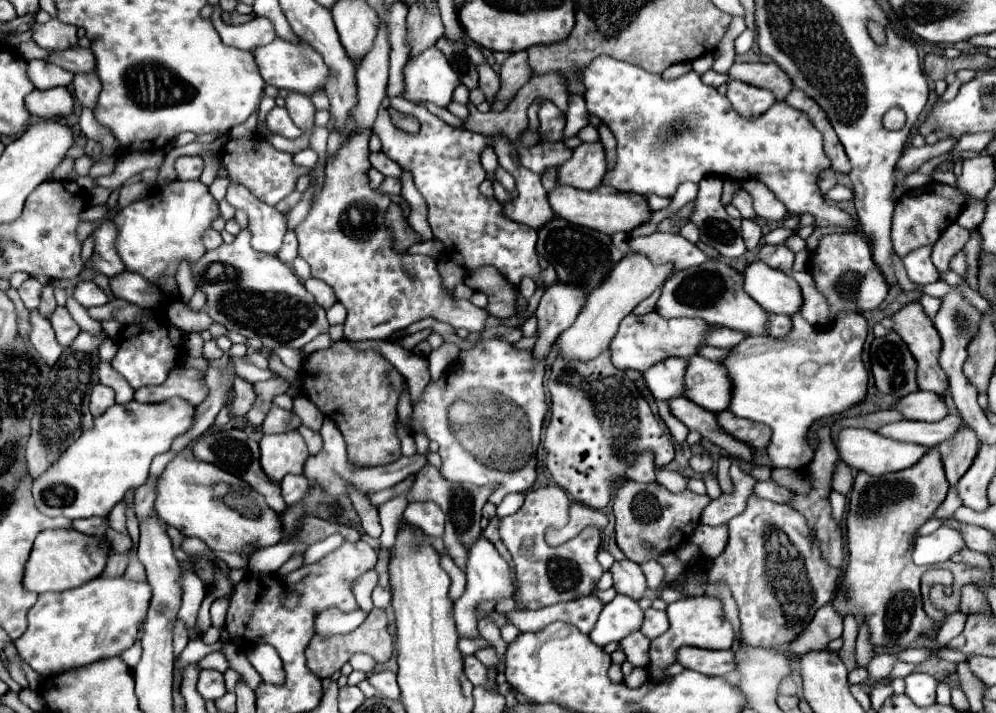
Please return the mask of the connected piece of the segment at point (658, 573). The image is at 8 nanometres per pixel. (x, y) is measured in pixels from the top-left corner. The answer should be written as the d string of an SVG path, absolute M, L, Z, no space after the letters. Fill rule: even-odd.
M649 560L647 564L641 564L641 570L643 570L643 574L647 576L647 586L649 586L651 590L655 590L655 588L659 588L661 584L665 584L665 568L663 568L659 562Z

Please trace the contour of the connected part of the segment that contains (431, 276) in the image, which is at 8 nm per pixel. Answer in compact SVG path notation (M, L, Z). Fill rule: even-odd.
M359 132L327 164L325 182L303 224L297 228L299 256L311 266L311 276L327 282L339 302L347 308L345 340L385 340L395 330L407 328L423 318L447 322L469 332L483 330L489 316L469 300L455 298L441 280L437 260L431 256L395 252L393 234L385 224L383 212L391 198L369 184L369 136Z

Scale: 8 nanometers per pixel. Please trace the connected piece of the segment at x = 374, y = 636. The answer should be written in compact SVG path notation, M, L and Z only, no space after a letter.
M373 608L373 610L369 612L369 616L365 618L365 622L363 622L357 630L353 630L353 632L349 632L349 634L335 634L335 636L325 636L325 638L323 638L321 634L315 634L315 636L311 638L307 650L305 650L307 668L309 668L317 678L323 680L323 678L329 678L331 674L339 672L341 666L343 666L353 654L357 654L357 652L371 654L371 656L375 658L375 662L379 662L379 664L383 664L383 662L387 662L387 660L391 658L391 654L393 654L393 638L391 638L391 634L389 634L389 630L387 630L387 614L385 614L385 610Z

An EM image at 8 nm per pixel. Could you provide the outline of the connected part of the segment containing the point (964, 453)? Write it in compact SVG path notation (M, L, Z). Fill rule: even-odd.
M961 424L951 440L939 444L939 452L945 464L945 474L951 486L955 486L971 466L977 446L979 446L979 438L975 436L973 428L969 428L967 424Z

